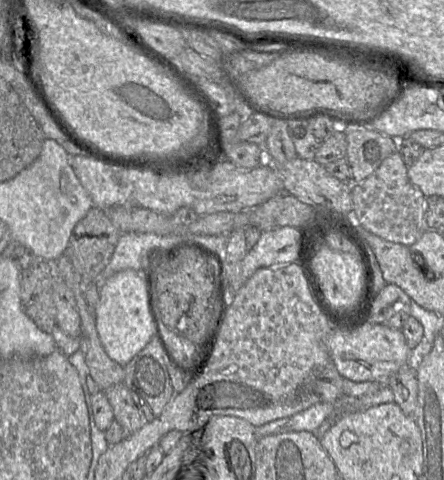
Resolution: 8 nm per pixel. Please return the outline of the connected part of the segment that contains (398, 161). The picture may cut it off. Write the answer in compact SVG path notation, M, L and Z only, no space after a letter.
M395 152L365 180L353 183L351 193L352 215L360 226L384 240L410 247L427 230L424 217L426 196L410 182L407 170L401 154Z

